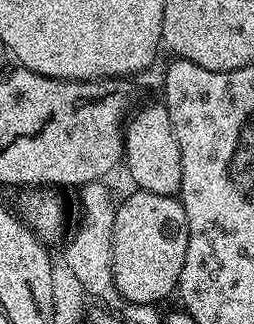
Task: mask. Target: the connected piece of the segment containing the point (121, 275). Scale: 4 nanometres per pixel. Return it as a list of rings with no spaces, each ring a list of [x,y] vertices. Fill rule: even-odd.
[[[134,189],[115,206],[113,234],[108,238],[109,265],[111,267],[111,286],[122,294],[125,302],[135,304],[161,304],[168,294],[177,288],[177,281],[183,272],[183,260],[187,256],[187,212],[180,197],[172,194],[156,194],[146,190]]]

